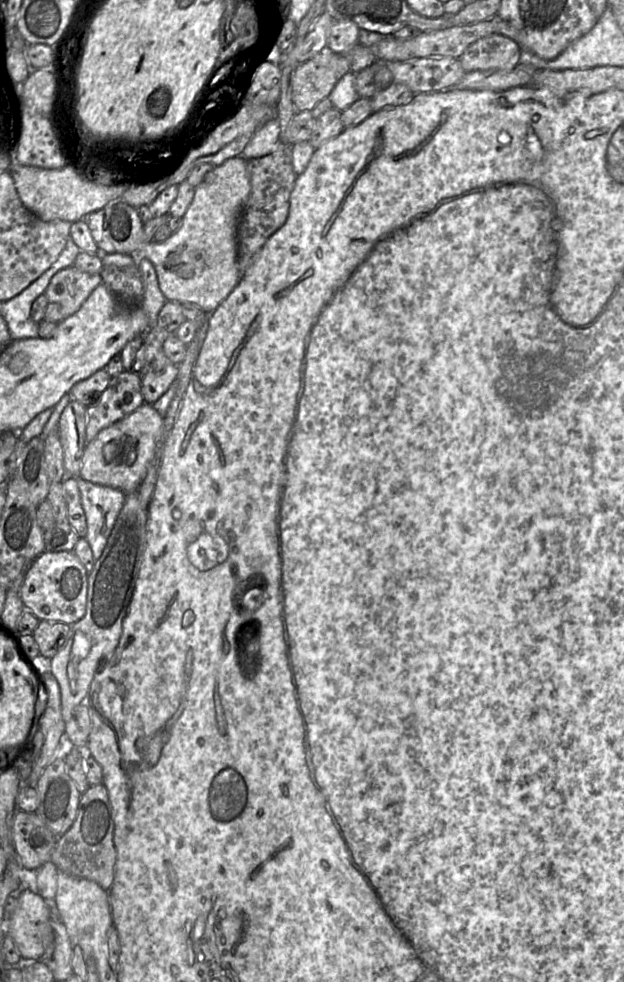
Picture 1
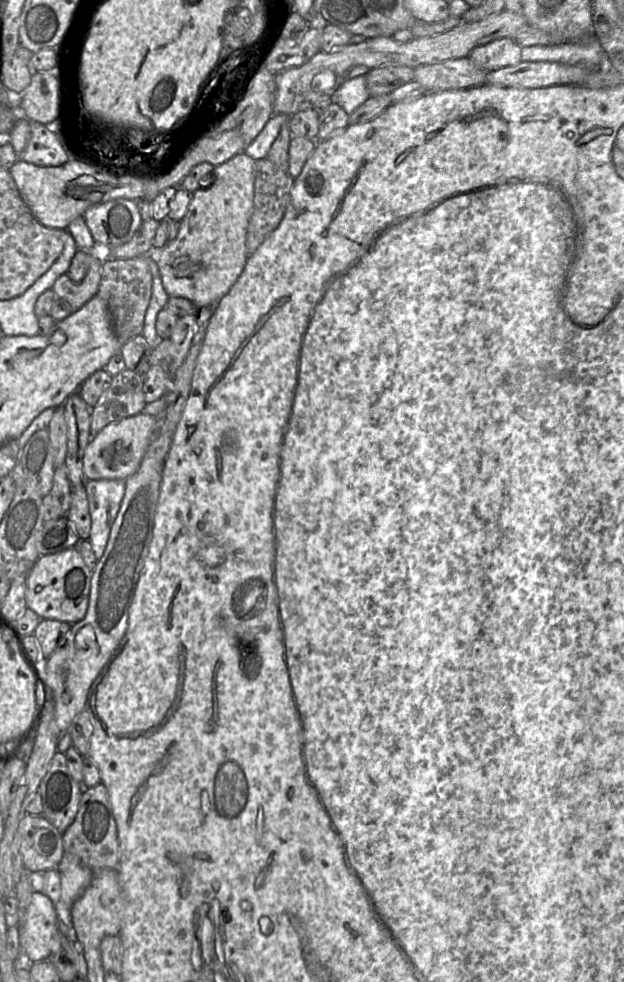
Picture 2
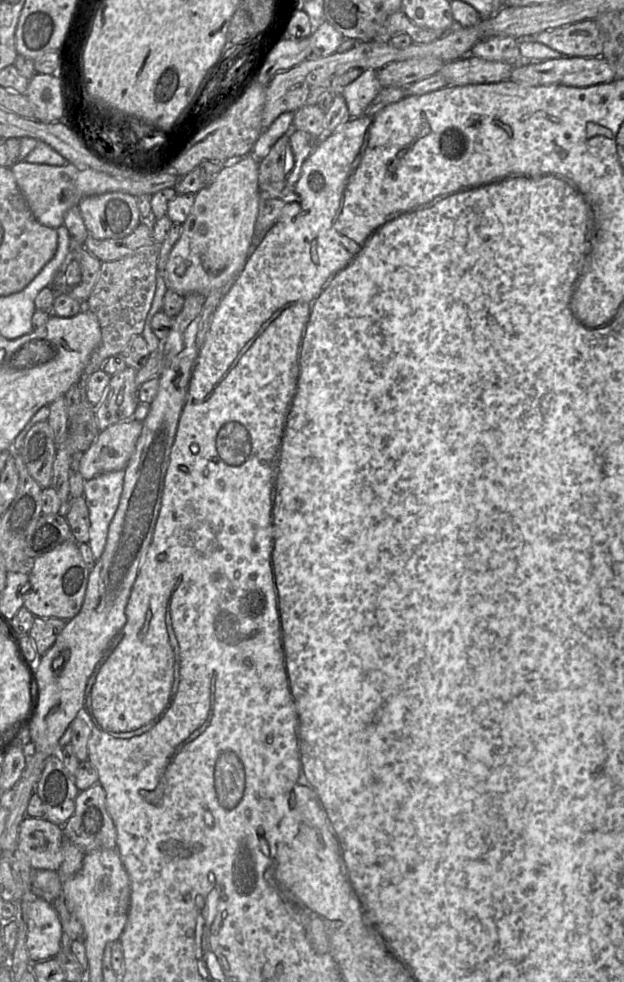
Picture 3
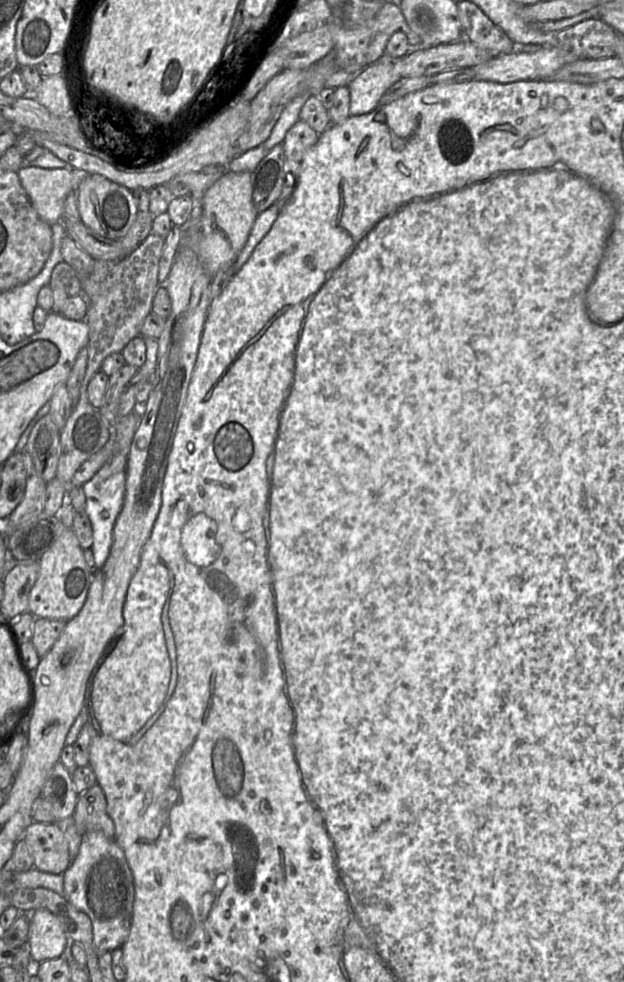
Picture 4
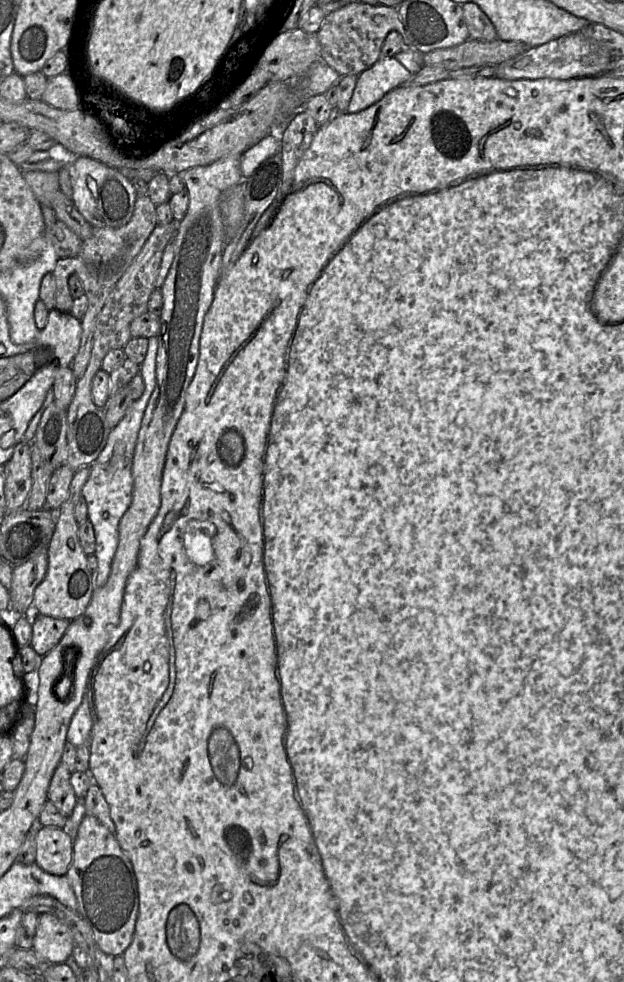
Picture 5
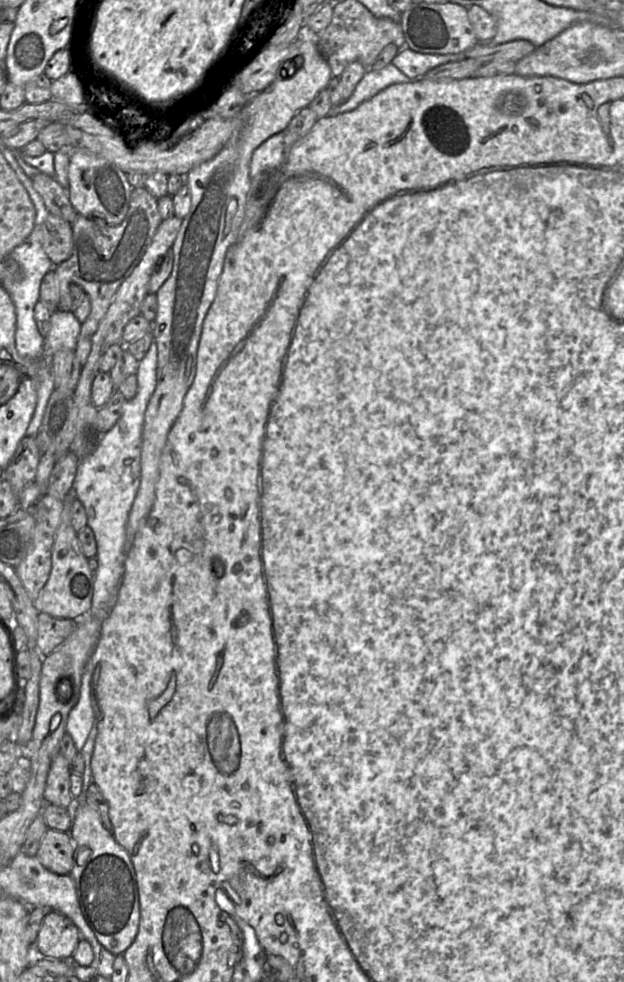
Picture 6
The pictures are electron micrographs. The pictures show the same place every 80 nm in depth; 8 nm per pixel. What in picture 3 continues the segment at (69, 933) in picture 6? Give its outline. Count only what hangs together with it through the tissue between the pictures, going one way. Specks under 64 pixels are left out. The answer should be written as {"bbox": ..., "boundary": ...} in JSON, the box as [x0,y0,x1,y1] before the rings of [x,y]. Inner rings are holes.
{"bbox":[27,898,68,964],"boundary":[[[36,898],[27,907],[27,949],[31,964],[55,957],[64,945],[68,945],[68,940],[56,910],[43,898]]]}

